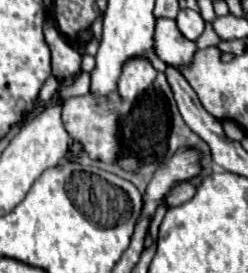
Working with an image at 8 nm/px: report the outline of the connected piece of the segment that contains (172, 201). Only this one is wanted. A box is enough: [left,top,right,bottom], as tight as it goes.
[164,186,196,208]

